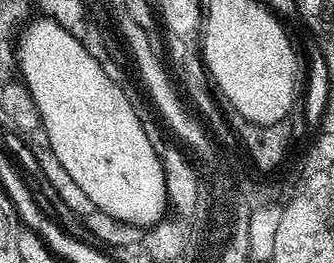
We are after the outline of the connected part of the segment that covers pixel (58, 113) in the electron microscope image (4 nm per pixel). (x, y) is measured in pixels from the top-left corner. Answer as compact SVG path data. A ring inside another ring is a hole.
M40 16L29 21L27 28L28 35L24 34L18 42L18 70L24 73L22 82L37 105L46 142L52 145L51 157L66 168L97 211L141 228L156 226L165 217L164 209L166 212L170 206L164 182L165 163L150 144L132 104L125 100L125 87L106 76L102 65L84 47L81 39L64 30L55 19Z

